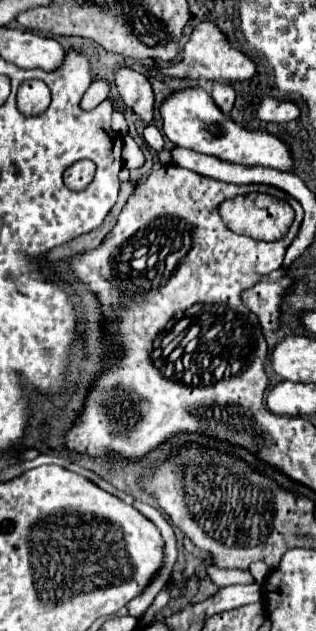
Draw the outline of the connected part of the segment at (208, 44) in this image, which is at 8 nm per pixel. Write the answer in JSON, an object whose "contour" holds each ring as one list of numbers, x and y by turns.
{"contour":[[199,23,193,29,193,35,189,39,189,43,183,49,183,59,175,65,169,65,163,69,165,75,169,77,187,77,187,79,209,79,209,81,243,81,255,75,255,63,253,59,249,59,245,53,241,53,239,49,235,49,225,33,215,25,215,23]]}

